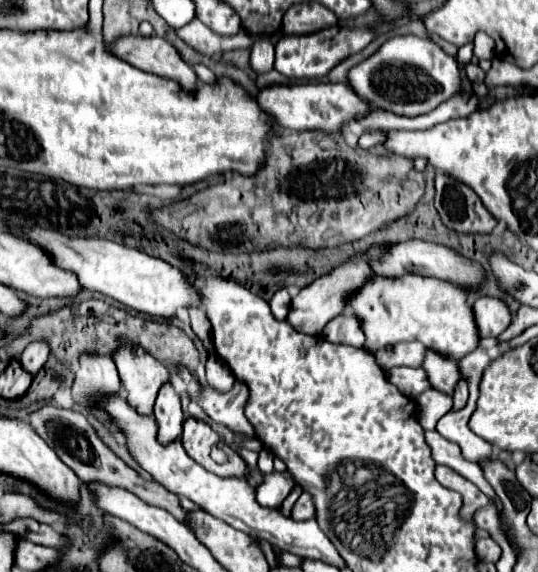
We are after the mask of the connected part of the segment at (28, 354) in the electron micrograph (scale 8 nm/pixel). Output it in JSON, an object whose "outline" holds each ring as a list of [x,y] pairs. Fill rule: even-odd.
{"outline":[[[33,342],[25,348],[25,352],[19,358],[19,364],[23,366],[23,370],[27,370],[29,374],[37,374],[43,364],[49,358],[49,346],[45,342]]]}

